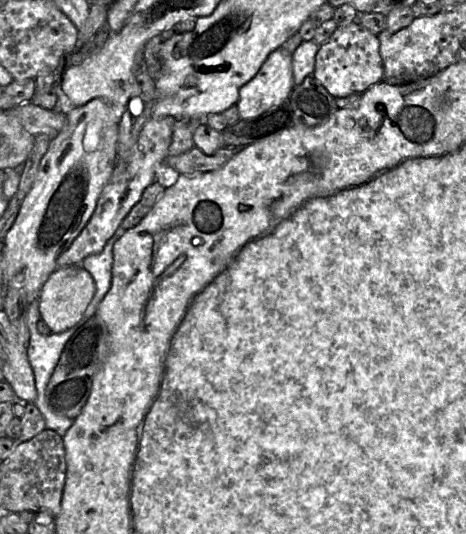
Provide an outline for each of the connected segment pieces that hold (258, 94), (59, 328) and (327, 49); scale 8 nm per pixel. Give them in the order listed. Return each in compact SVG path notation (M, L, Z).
M280 47L268 55L257 74L240 88L236 104L240 118L258 117L287 101L294 87L292 55Z
M81 266L57 268L42 287L38 297L41 318L49 326L51 333L63 333L75 326L82 318L94 293L94 279Z
M357 20L338 25L331 37L319 46L313 75L335 98L363 94L384 78L384 65L379 47L378 36L363 27Z

